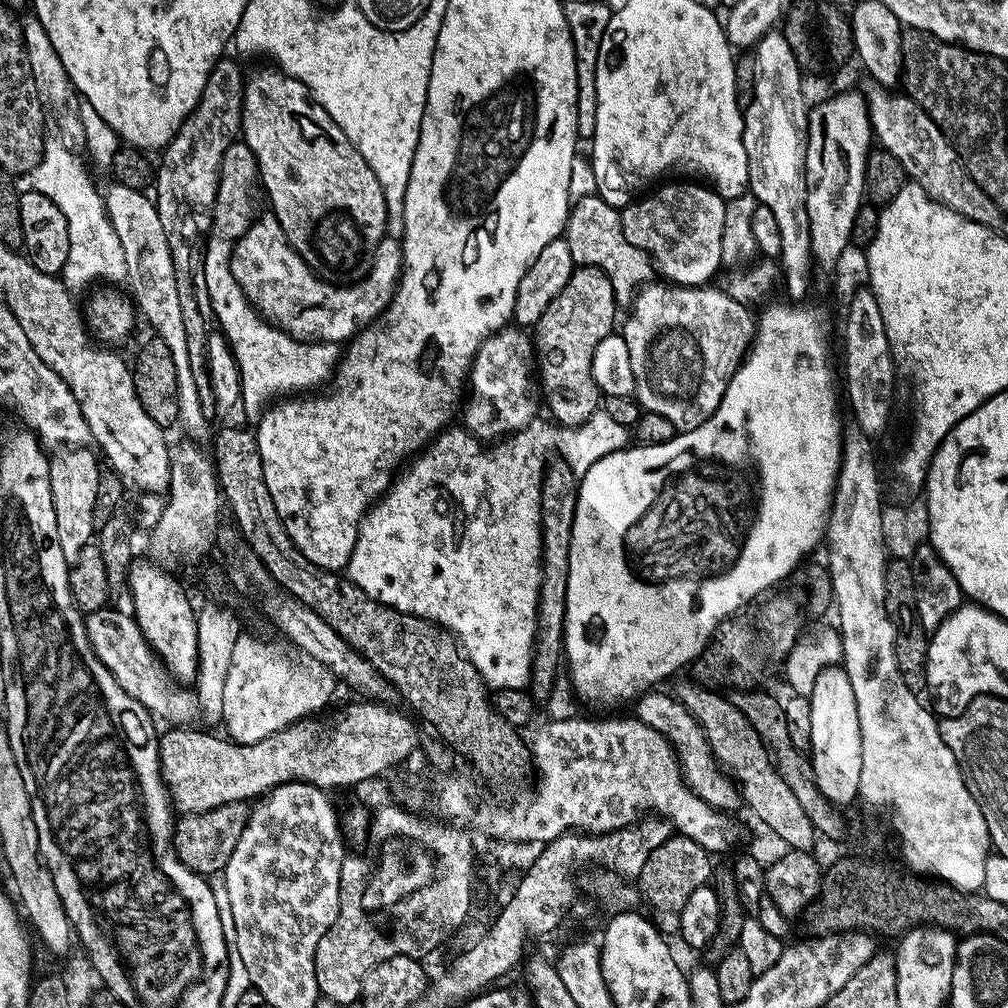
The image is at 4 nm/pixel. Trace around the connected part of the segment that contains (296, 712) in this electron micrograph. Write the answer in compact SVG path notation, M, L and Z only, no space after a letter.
M248 630L241 631L238 642L234 642L234 651L230 657L230 670L226 670L226 687L222 693L222 714L224 719L222 721L223 727L228 727L227 735L231 737L237 744L253 744L254 742L262 742L262 738L266 738L270 734L280 732L283 728L288 727L289 724L295 724L297 720L303 720L316 714L319 708L324 708L328 704L328 699L332 696L332 691L338 688L338 681L332 672L326 667L322 666L322 662L314 659L313 656L305 656L303 652L289 646L287 643L281 642L279 644L276 640L263 640L260 636L251 636Z

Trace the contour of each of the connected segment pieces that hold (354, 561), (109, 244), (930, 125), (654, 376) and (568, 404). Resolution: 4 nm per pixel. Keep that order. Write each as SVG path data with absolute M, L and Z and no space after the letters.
M544 418L531 420L520 432L505 436L488 447L485 447L463 426L445 428L407 465L408 469L405 467L393 479L388 491L371 505L370 510L360 517L356 545L346 569L347 579L358 585L370 598L374 598L380 604L388 604L400 612L409 612L415 616L433 620L436 624L441 624L443 628L448 629L460 641L464 653L468 655L470 662L484 679L484 683L492 690L528 688L532 678L532 651L536 645L536 611L538 610L538 594L542 578L540 569L540 555L542 554L540 491L544 481L546 461L550 456L550 452L544 448L544 440L548 440L548 428L544 428Z
M48 142L44 145L43 158L30 174L34 191L46 194L46 198L50 198L50 202L54 202L54 206L66 214L66 222L70 226L70 254L66 258L62 279L69 290L94 283L96 276L124 276L122 242L118 242L118 234L114 234L114 226L110 226L110 218L104 209L104 197L98 188L96 192L80 158L60 144Z
M869 83L866 99L868 101L868 117L872 123L873 137L878 141L879 147L885 148L898 162L902 162L904 175L911 183L922 186L932 200L950 206L958 214L970 218L974 222L984 224L988 228L996 228L1002 219L1000 207L984 193L982 186L970 178L965 170L956 147L948 141L948 135L938 127L906 94L899 94L879 84Z
M645 283L637 291L627 309L628 317L622 320L622 335L630 350L630 370L634 370L634 400L643 411L662 414L674 425L695 426L718 410L730 378L751 349L756 320L748 313L749 305L740 304L719 287L656 283Z
M576 266L573 267L566 286L562 286L558 298L554 298L550 306L546 306L546 310L540 315L540 321L534 325L534 360L538 365L538 384L542 389L543 403L552 411L550 416L556 424L568 429L576 428L601 407L602 393L594 382L592 359L598 342L613 335L615 328L612 327L615 324L617 327L616 311L618 305L610 286L610 278L606 278L606 274L597 268Z

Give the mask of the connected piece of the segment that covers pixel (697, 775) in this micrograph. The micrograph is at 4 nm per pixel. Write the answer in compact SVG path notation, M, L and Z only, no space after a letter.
M649 690L635 701L635 719L658 730L658 734L665 736L669 744L676 749L676 758L680 761L682 779L692 789L694 795L702 798L711 808L717 810L723 810L727 804L733 804L739 809L742 804L741 789L718 767L699 722L692 717L690 710L686 710L686 706L681 704L675 695L668 693L667 696L666 693L660 691Z

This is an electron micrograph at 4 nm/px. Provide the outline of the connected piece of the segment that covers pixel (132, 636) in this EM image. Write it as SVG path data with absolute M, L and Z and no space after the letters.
M105 606L84 616L84 629L90 638L94 654L102 662L102 666L106 666L110 674L114 674L118 686L122 686L122 690L126 690L130 698L142 702L142 706L146 706L153 717L161 721L169 720L167 723L172 726L191 725L192 719L198 716L195 691L177 680L165 668L136 624L136 617L127 611L119 612L118 609L120 608L116 606Z

